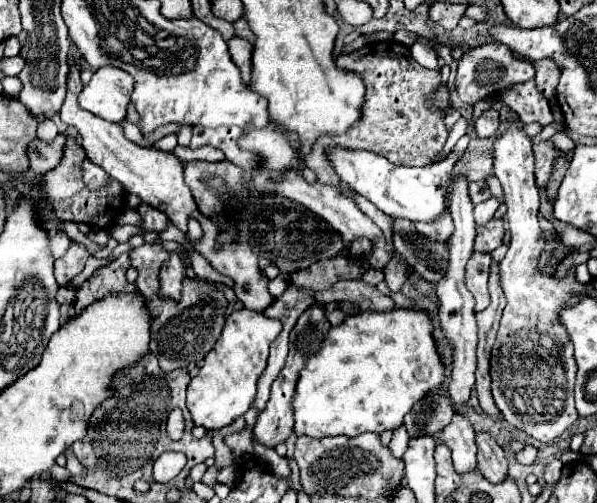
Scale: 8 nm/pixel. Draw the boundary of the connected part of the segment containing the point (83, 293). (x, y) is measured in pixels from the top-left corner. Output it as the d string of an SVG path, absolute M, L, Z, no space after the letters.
M124 251L114 261L100 267L88 281L84 281L76 293L76 313L80 313L80 309L94 303L96 299L102 299L110 291L136 291L136 287L130 287L130 283L126 281L128 267L130 251Z

